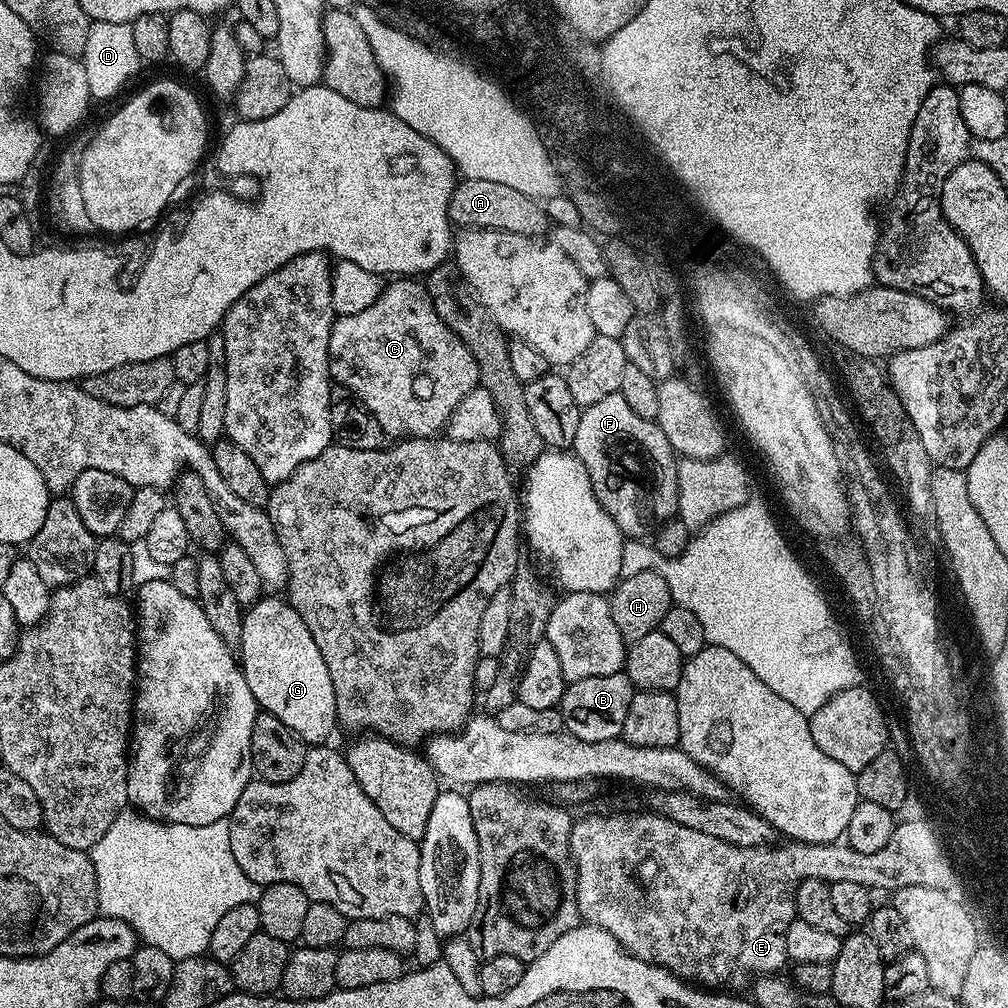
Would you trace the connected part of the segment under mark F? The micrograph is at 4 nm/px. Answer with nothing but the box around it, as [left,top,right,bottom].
[571,394,678,538]

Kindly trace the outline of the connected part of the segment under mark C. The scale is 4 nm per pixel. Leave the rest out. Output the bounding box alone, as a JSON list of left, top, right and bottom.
[328,278,480,438]

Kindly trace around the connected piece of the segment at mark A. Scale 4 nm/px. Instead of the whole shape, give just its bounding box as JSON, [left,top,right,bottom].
[448,178,550,237]

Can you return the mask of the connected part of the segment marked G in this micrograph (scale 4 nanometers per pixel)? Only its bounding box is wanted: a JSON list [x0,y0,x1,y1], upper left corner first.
[238,595,338,746]

